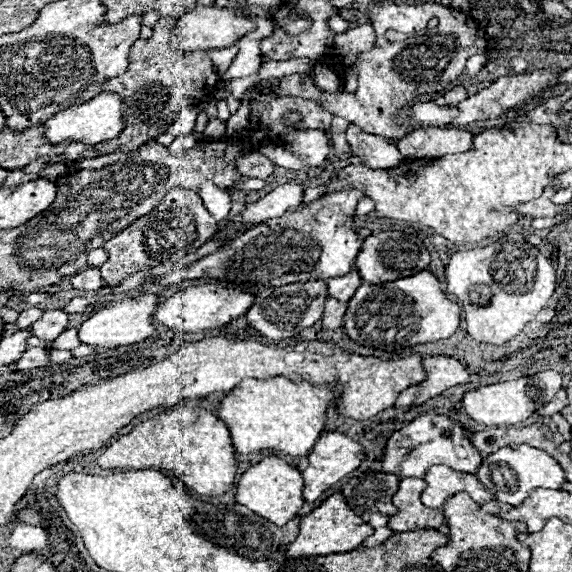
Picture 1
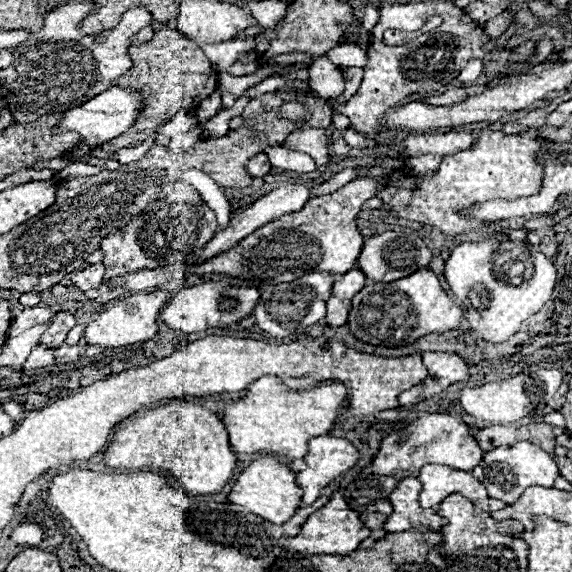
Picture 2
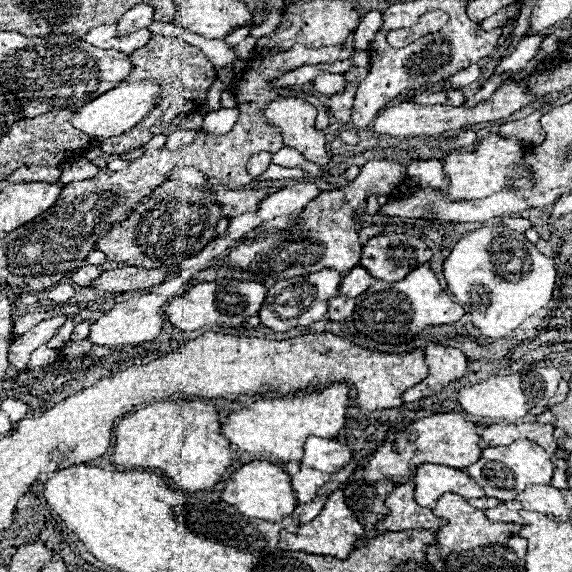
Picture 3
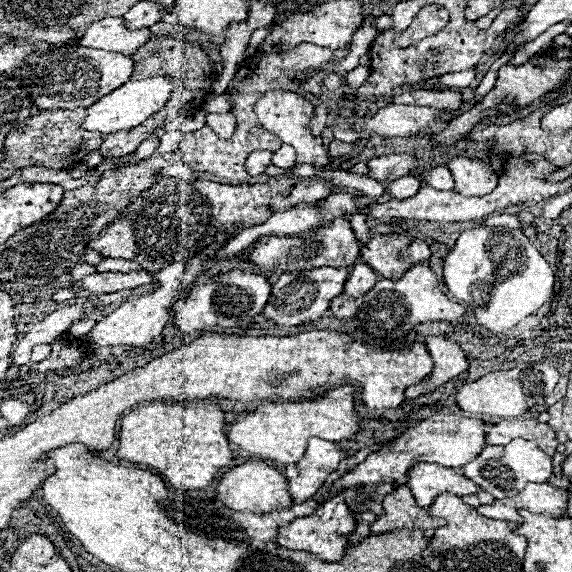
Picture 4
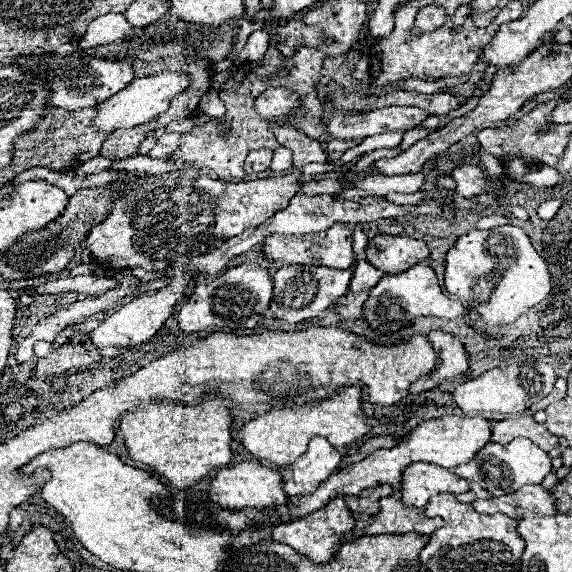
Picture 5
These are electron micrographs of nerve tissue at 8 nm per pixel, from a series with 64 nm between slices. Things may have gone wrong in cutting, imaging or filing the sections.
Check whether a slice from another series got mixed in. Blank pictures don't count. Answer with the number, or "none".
none

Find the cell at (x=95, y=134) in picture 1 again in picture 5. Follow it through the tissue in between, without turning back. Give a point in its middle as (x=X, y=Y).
(x=140, y=103)

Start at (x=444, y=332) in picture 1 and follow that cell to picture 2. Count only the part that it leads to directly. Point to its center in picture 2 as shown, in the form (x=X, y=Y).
(x=398, y=314)

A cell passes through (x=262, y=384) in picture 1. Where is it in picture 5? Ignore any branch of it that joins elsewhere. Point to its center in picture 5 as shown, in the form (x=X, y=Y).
(x=283, y=435)

